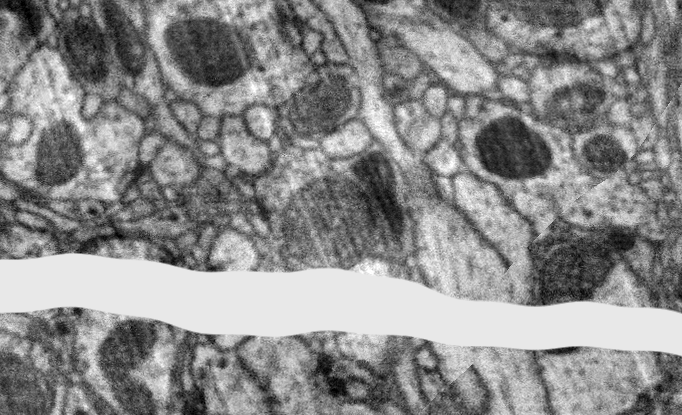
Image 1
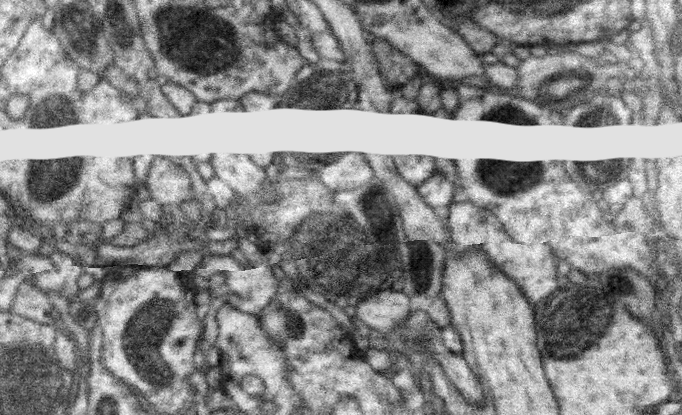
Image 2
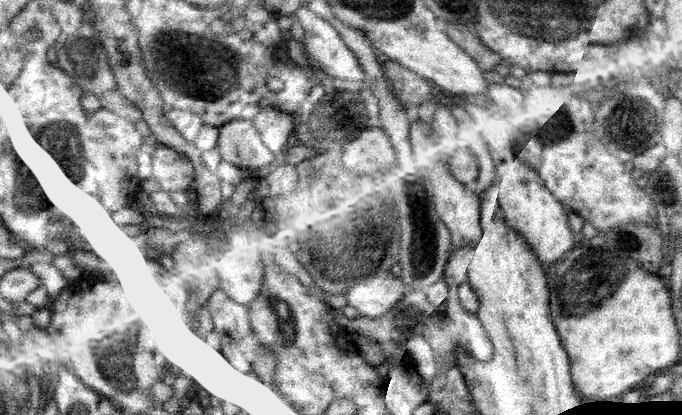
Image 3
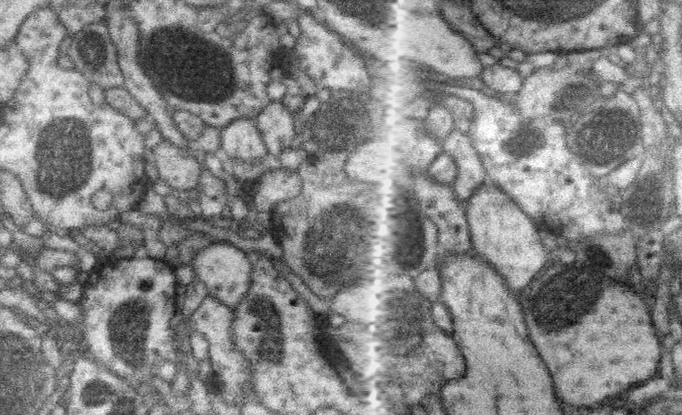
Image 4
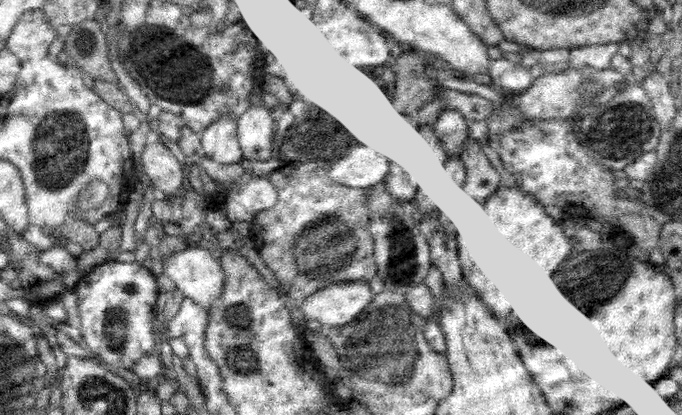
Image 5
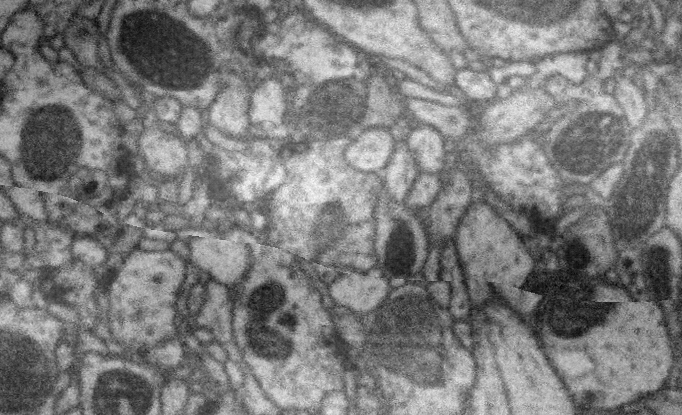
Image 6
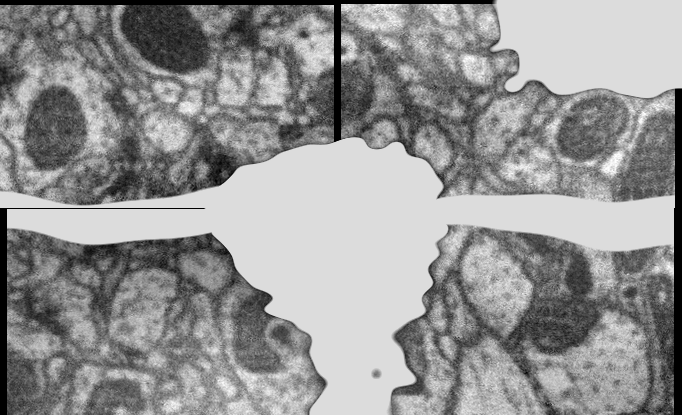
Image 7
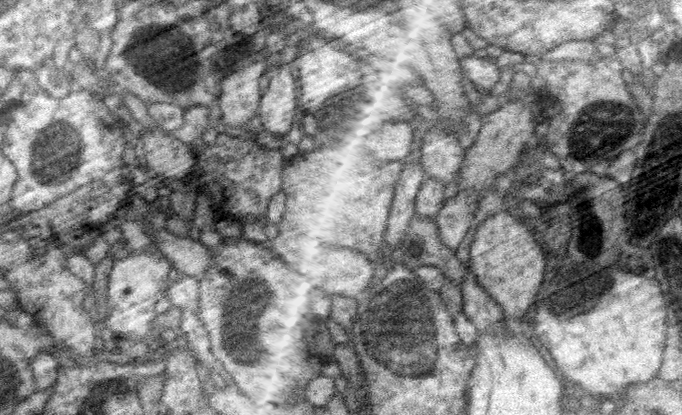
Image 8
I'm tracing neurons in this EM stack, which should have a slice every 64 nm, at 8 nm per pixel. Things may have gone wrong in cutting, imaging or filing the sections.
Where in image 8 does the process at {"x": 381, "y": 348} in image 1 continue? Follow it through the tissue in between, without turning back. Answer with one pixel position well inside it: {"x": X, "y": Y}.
{"x": 345, "y": 273}

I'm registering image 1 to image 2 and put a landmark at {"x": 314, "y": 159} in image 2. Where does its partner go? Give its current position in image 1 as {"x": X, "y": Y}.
{"x": 318, "y": 128}

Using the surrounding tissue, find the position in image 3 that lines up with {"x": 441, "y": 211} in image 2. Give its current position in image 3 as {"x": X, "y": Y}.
{"x": 471, "y": 186}

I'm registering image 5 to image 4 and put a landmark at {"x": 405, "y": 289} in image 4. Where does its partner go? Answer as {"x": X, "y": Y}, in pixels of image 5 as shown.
{"x": 395, "y": 308}

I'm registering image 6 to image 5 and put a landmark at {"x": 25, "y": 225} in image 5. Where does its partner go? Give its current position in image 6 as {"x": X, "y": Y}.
{"x": 48, "y": 218}

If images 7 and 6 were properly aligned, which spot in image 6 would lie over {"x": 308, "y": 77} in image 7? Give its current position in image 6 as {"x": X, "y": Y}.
{"x": 303, "y": 89}

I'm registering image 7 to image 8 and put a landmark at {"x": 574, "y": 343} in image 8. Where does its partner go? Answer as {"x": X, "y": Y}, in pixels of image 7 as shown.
{"x": 562, "y": 372}

